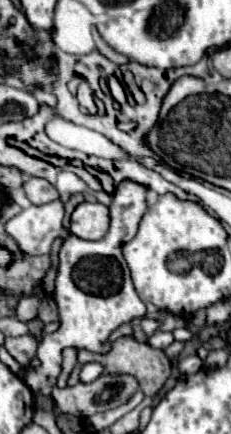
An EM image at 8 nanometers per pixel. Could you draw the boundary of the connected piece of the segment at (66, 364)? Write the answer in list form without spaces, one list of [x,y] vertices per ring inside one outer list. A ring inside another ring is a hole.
[[[65,348],[63,350],[63,370],[61,370],[59,378],[57,378],[59,388],[67,386],[67,378],[71,374],[71,370],[75,368],[75,364],[77,364],[77,350],[75,348]]]

